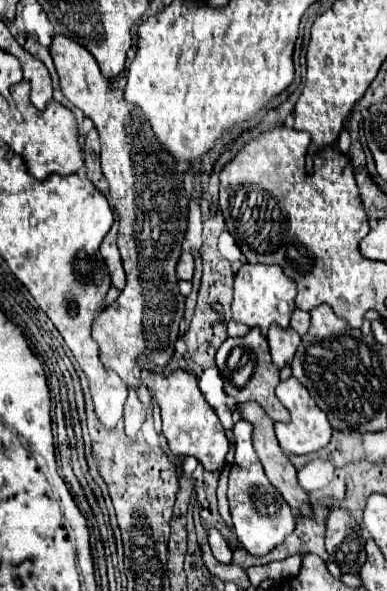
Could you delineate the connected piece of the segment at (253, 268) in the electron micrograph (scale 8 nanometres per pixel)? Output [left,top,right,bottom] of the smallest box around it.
[232,265,296,335]

